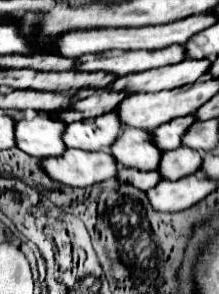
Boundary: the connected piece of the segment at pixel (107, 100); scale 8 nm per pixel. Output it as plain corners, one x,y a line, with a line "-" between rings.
102,89
96,95
74,103
74,107
70,107
70,111
62,111
56,115
58,115
58,119
66,119
66,123
74,123
78,119
88,119
88,117
102,115
106,111
116,109
128,95
130,93
126,93
126,91
112,91
112,89
104,91

